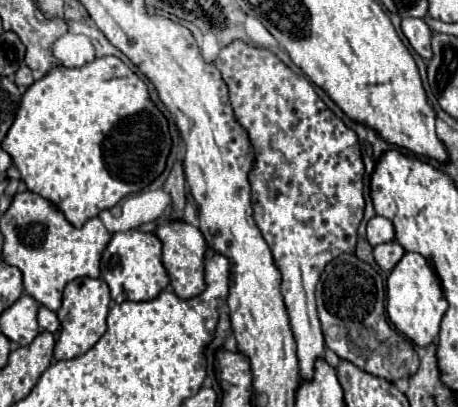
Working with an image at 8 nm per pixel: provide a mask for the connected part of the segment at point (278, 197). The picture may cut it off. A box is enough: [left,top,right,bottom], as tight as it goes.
[215,41,365,379]

